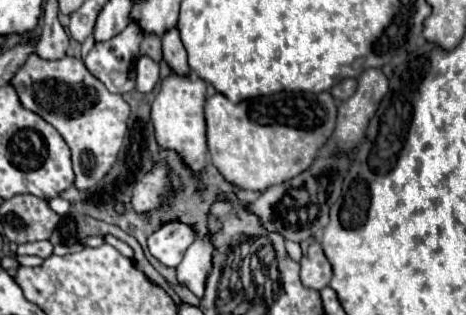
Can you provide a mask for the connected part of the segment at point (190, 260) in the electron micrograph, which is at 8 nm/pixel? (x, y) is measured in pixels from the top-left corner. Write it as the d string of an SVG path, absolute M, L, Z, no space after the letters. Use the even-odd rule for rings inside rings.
M196 238L186 250L184 260L176 266L178 282L198 298L204 296L204 280L212 268L212 252L214 248L206 238Z

